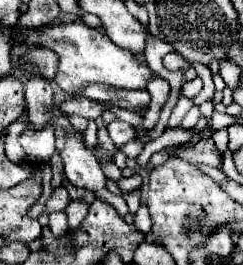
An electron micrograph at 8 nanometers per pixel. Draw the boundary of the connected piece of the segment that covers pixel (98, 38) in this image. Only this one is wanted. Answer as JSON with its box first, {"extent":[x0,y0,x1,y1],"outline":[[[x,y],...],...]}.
{"extent":[23,21,155,95],"outline":[[[83,21],[55,25],[43,31],[25,31],[23,43],[51,47],[59,53],[59,71],[55,75],[55,83],[69,95],[77,95],[79,89],[91,83],[103,83],[121,89],[147,89],[147,83],[155,77],[145,61],[139,61],[131,51],[117,47],[111,43],[111,39],[107,39],[107,35],[101,35],[97,29],[87,27]]]}

